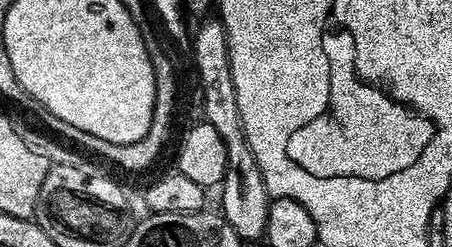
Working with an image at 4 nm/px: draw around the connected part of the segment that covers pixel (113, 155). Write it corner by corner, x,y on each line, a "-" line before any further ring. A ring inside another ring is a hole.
153,58
152,68
154,69
154,77
156,78
156,104
152,110
152,124
146,133
146,137
142,137
136,143
101,143
94,136
85,131
79,131
74,125
70,125
66,121
62,121
58,117
54,117
54,113
46,110
39,112
40,119
53,131
56,135
61,135
64,139
69,139
72,143
77,143
84,151
92,151
96,147
96,151
108,163
117,163
124,171
144,171
160,154
164,151
164,146
168,143
168,134
172,131
172,110
176,107
176,75
172,72
172,63
168,59

